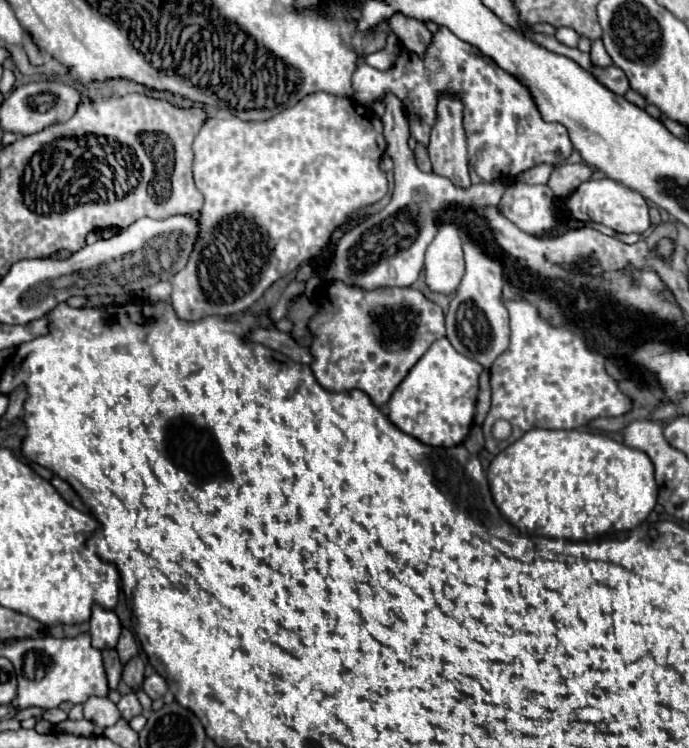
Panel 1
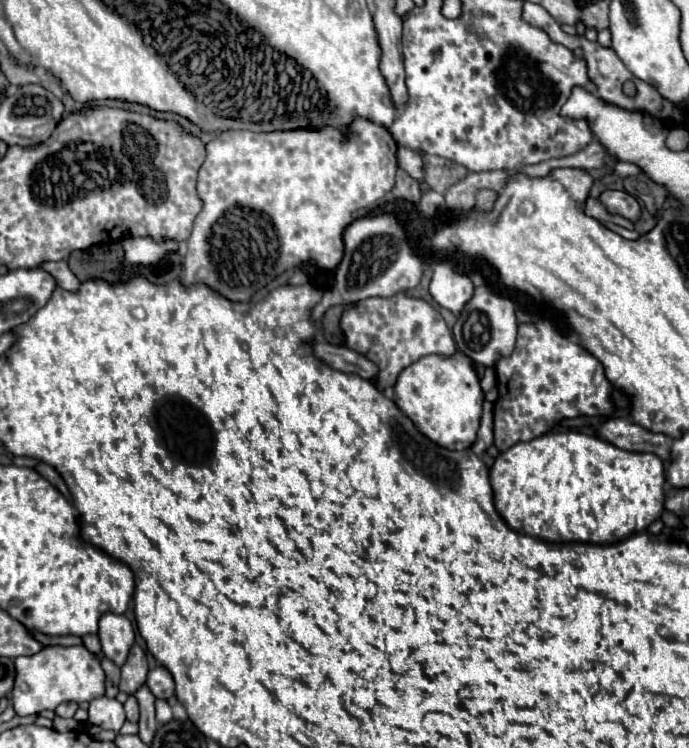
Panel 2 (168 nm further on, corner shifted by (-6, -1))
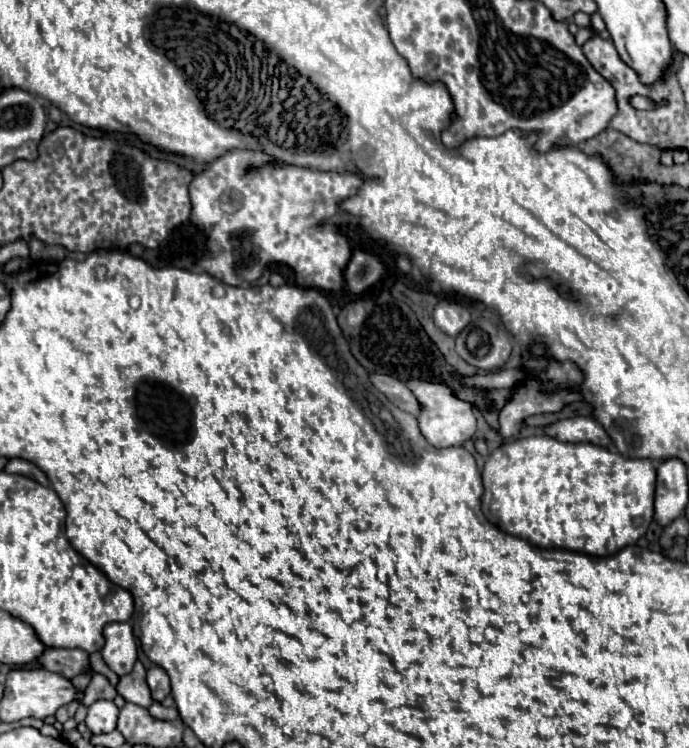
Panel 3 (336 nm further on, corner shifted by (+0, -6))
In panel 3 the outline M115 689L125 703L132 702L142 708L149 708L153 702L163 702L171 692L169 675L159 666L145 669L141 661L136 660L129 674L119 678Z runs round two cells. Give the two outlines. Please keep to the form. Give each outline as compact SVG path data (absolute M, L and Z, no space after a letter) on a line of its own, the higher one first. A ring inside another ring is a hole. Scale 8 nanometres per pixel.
M139 660L134 662L129 674L124 674L119 678L115 689L125 699L125 703L132 702L147 709L154 702L146 681L146 669Z
M153 665L146 670L146 681L154 702L163 702L171 692L169 675L159 666Z

